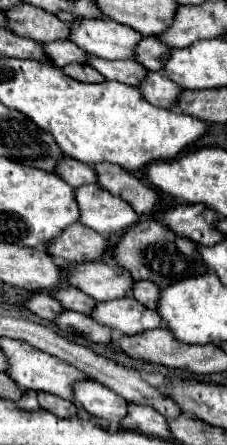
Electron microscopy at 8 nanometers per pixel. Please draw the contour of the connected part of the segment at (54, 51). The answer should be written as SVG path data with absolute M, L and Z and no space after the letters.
M57 40L57 42L45 44L45 54L57 68L63 68L65 64L71 64L71 62L89 64L89 54L77 48L77 44L73 44L71 40Z

